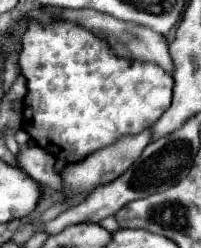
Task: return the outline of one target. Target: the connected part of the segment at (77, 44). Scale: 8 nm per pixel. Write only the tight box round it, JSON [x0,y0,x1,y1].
[18,20,174,162]

